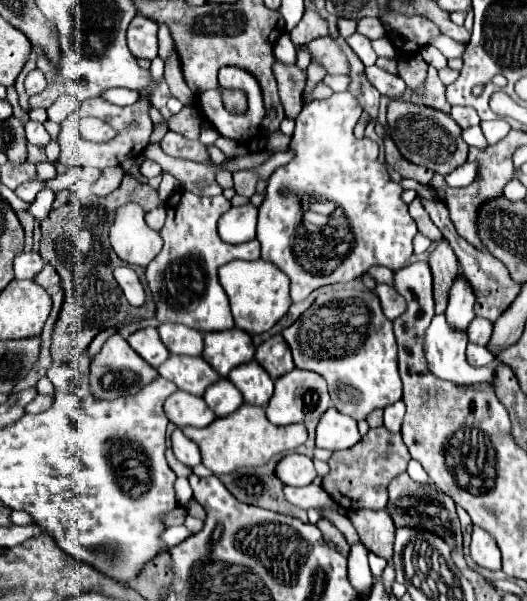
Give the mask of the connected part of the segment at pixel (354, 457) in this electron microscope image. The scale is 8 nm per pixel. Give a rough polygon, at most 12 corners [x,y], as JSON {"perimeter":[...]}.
{"perimeter":[[370,428],[334,452],[322,488],[346,510],[382,510],[410,460],[402,434]]}

